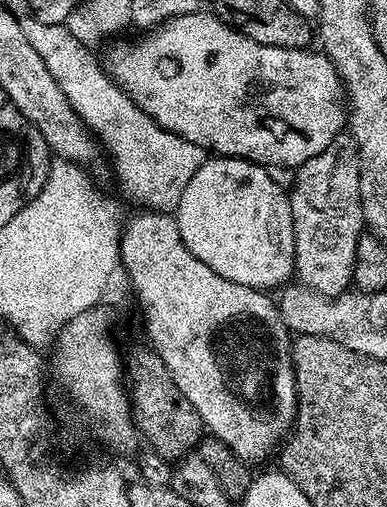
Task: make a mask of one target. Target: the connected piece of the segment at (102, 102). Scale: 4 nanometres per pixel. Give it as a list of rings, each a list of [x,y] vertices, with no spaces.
[[[31,16],[25,17],[22,25],[26,40],[30,40],[34,52],[46,60],[50,76],[58,80],[58,88],[66,92],[70,108],[78,112],[80,119],[96,135],[99,145],[112,157],[112,166],[116,169],[121,188],[140,205],[137,207],[157,212],[175,211],[190,176],[198,172],[205,160],[205,150],[146,116],[146,112],[142,112],[142,108],[138,108],[138,104],[122,92],[118,83],[113,82],[101,59],[92,55],[95,54],[93,47],[82,44],[65,25],[43,26]]]

